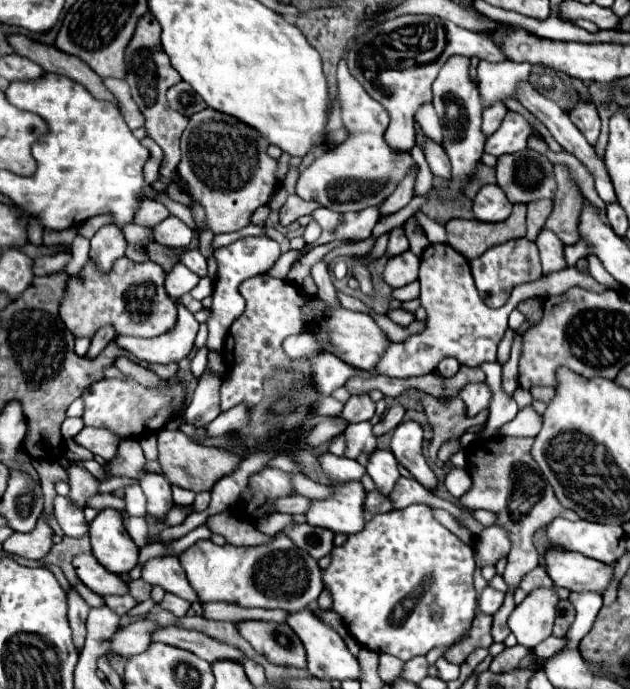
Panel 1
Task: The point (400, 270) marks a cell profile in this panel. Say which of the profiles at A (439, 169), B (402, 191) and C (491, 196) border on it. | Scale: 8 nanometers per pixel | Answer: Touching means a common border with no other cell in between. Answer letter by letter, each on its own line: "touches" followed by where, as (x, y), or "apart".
A: apart
B: apart
C: apart

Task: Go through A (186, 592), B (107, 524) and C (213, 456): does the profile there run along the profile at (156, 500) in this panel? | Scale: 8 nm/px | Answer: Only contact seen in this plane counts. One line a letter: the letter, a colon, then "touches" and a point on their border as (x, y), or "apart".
A: apart
B: apart
C: touches (166, 479)

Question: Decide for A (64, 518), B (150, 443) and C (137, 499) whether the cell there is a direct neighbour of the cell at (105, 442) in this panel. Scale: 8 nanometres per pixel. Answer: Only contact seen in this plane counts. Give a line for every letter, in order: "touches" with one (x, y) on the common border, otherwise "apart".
A: apart
B: apart
C: apart

